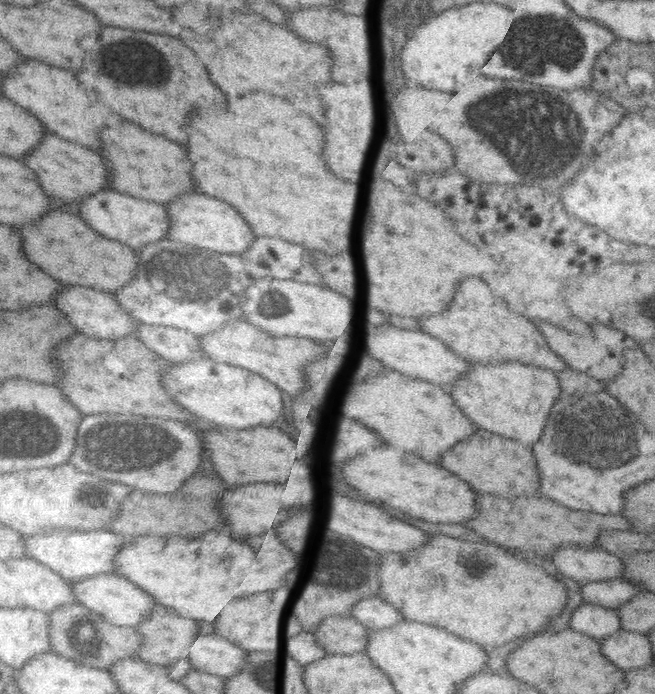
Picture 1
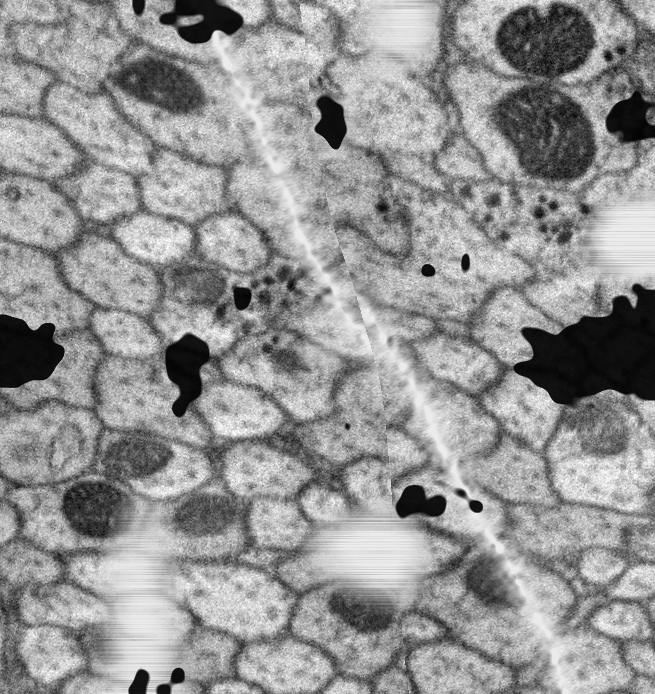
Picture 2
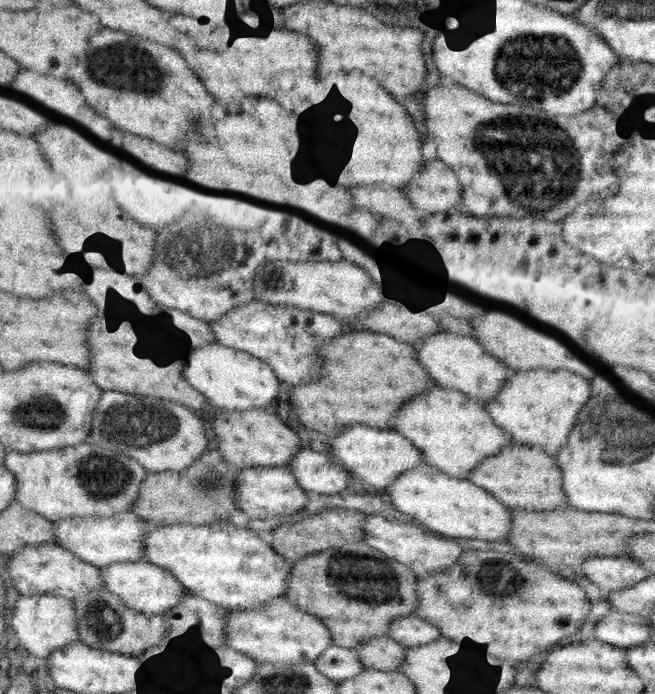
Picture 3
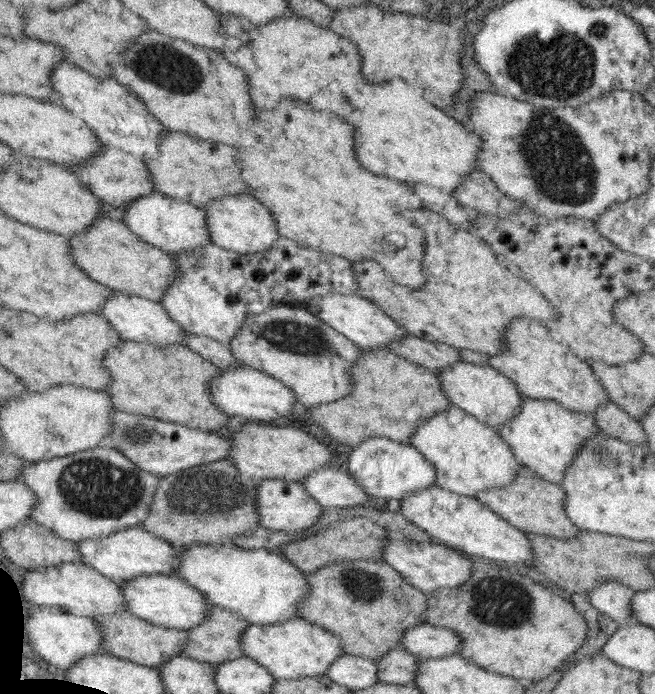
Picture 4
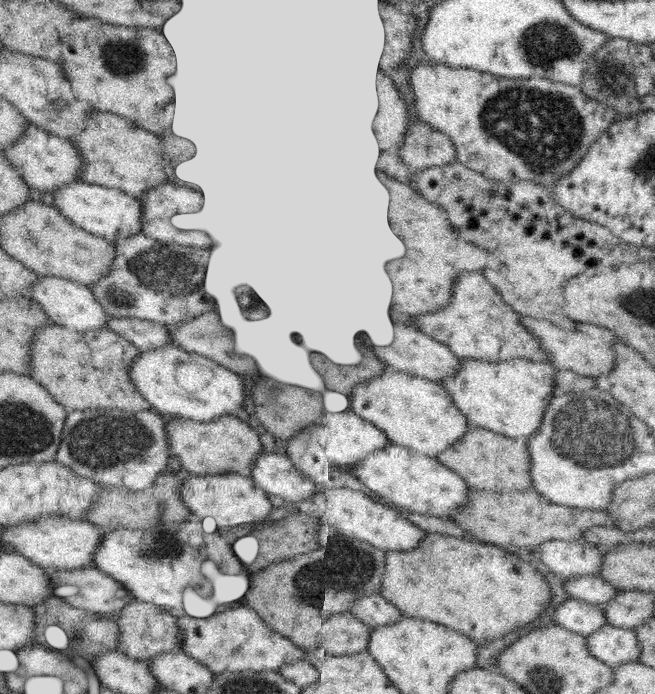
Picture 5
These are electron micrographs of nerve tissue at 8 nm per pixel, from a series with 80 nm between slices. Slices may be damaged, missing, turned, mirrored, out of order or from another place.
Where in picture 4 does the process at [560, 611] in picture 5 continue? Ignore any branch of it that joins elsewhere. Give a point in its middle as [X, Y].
[636, 646]

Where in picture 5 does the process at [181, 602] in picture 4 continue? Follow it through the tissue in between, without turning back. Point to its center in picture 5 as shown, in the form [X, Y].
[91, 589]

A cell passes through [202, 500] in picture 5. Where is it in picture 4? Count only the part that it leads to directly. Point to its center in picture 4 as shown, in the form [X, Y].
[285, 507]

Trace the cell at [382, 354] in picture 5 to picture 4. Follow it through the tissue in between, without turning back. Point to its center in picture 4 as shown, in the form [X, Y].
[479, 390]

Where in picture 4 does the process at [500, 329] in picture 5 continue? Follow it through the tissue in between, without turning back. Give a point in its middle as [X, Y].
[542, 367]

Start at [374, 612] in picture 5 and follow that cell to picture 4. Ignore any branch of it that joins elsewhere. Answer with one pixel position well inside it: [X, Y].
[427, 642]

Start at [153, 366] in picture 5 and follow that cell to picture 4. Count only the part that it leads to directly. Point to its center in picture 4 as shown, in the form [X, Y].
[242, 391]

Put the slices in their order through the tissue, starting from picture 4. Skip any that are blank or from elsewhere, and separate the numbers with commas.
4, 2, 3, 1, 5

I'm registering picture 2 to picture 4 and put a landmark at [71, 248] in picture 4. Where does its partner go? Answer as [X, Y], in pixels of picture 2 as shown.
[76, 271]

